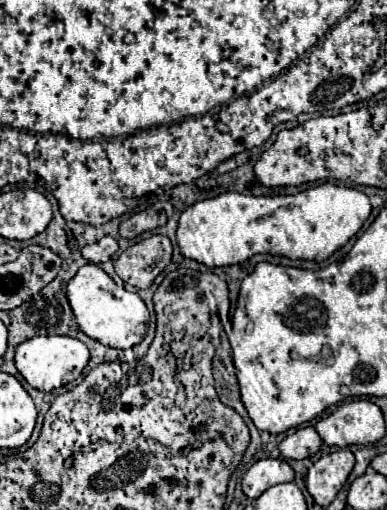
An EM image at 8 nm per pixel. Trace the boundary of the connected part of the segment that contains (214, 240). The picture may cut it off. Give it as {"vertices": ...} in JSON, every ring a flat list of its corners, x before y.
{"vertices":[[320,184,294,196,244,196,226,192,188,206,178,220,176,242,184,258,204,266,242,264,256,254,324,262,368,220,370,198,348,186]]}

